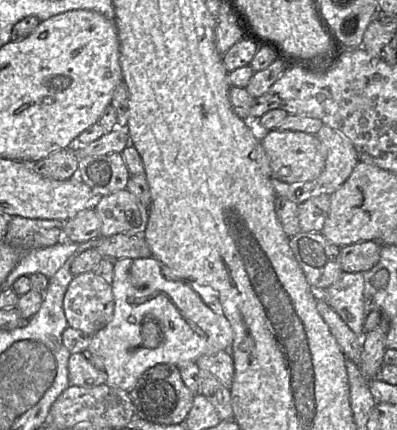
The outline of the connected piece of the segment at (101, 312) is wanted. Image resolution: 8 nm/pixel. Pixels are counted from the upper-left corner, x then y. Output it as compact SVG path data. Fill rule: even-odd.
M94 271L74 276L65 293L63 308L70 327L93 336L113 319L112 285Z

